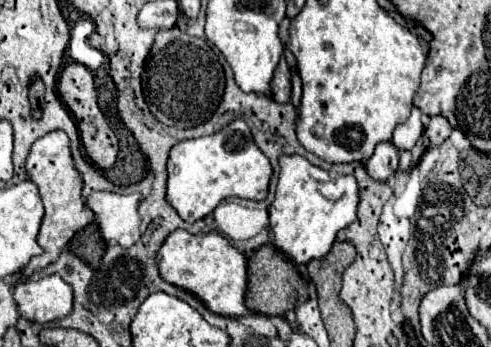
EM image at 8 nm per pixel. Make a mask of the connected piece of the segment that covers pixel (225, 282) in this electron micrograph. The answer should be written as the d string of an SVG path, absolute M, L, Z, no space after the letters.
M187 230L171 232L157 252L157 266L165 282L195 292L213 314L235 318L255 314L245 306L247 258L237 248L233 248L219 232L199 236L189 234Z

